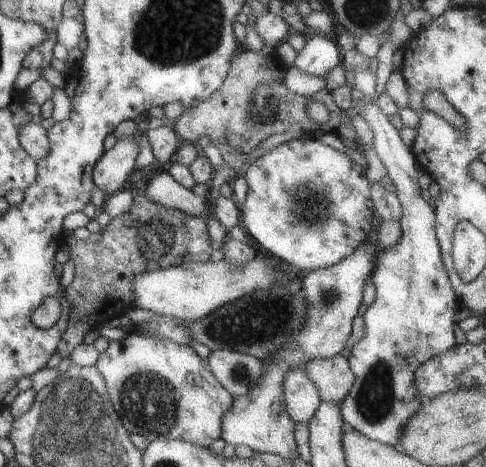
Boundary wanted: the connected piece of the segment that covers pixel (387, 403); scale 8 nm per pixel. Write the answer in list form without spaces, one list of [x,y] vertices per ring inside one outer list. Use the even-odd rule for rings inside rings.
[[[346,69],[345,84],[352,89],[355,88],[358,92],[362,92],[362,99],[365,104],[364,108],[360,110],[359,116],[363,121],[368,122],[369,129],[374,134],[371,142],[374,152],[376,152],[380,162],[385,166],[388,176],[394,182],[395,192],[401,202],[402,214],[398,220],[401,224],[400,240],[394,246],[378,251],[374,260],[372,278],[376,288],[376,297],[363,315],[365,322],[364,336],[358,343],[350,347],[351,353],[348,362],[350,362],[350,368],[352,368],[355,380],[350,392],[340,404],[340,412],[342,412],[343,420],[364,436],[396,447],[400,436],[404,434],[406,422],[420,410],[420,406],[424,401],[424,397],[418,392],[418,388],[414,384],[416,382],[416,369],[429,358],[446,352],[446,350],[456,345],[454,314],[456,314],[456,310],[462,303],[450,282],[448,271],[444,266],[439,240],[435,231],[435,209],[432,202],[426,202],[420,195],[422,189],[418,184],[420,174],[414,166],[417,162],[415,156],[402,142],[402,138],[398,134],[399,130],[390,122],[389,117],[376,103],[376,86],[378,86],[376,76],[369,69]]]

